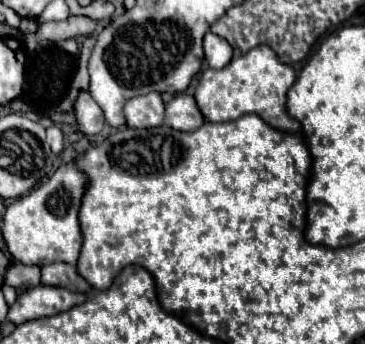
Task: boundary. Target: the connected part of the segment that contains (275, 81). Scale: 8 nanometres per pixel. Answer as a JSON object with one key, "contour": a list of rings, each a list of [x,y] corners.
{"contour":[[[257,46],[247,54],[235,56],[221,70],[207,68],[201,74],[199,84],[195,88],[195,100],[207,122],[227,122],[237,120],[243,114],[257,114],[271,128],[295,134],[301,130],[301,126],[297,120],[289,118],[285,110],[287,90],[291,88],[293,82],[295,82],[293,68],[281,64],[269,46]]]}

